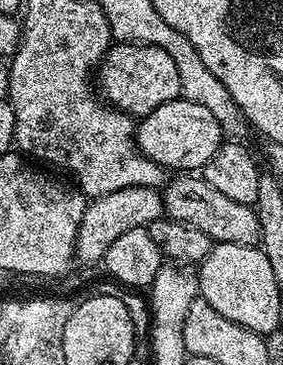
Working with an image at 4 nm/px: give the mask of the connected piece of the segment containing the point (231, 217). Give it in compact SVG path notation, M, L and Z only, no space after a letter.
M178 174L165 185L164 212L169 219L208 234L212 242L255 246L262 238L260 222L253 207L220 194L220 190L208 186L208 182L198 174Z

